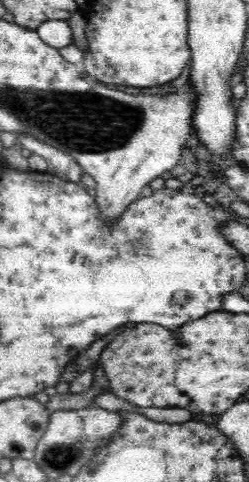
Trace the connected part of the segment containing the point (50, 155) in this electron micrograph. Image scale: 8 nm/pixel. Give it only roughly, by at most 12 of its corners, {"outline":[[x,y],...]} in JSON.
{"outline":[[25,133],[22,148],[47,160],[47,172],[74,183],[84,170],[71,155]]}

